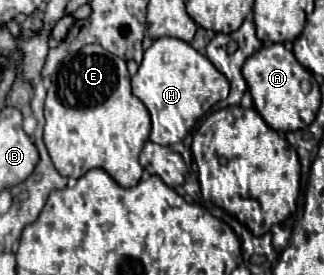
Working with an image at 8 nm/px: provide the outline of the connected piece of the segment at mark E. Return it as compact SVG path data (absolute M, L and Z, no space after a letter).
M99 44L83 46L79 52L73 52L63 58L57 72L51 76L51 86L47 90L47 100L44 104L45 128L43 138L49 150L49 156L57 168L57 172L65 178L81 178L91 168L105 170L117 184L135 186L141 178L144 169L139 164L139 152L143 150L151 122L147 124L149 110L145 104L133 96L129 72L125 60L107 52Z

